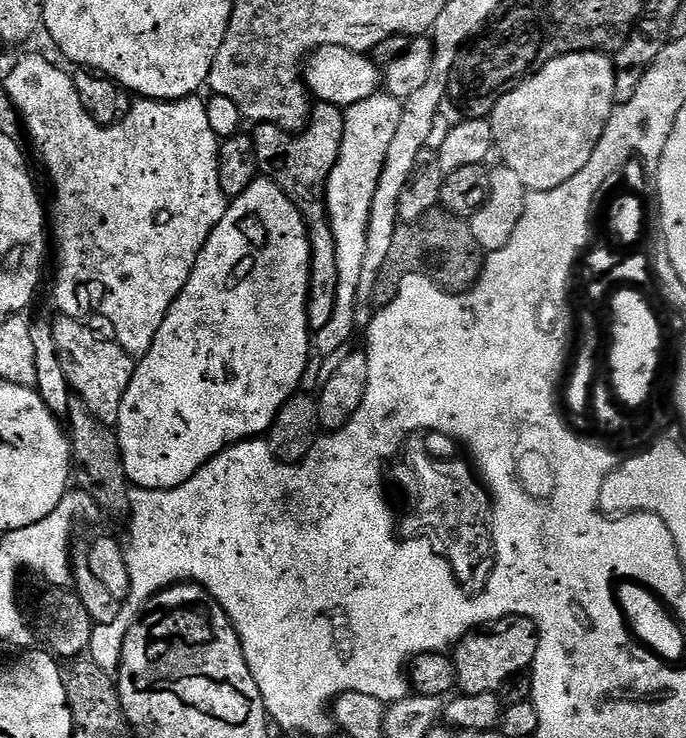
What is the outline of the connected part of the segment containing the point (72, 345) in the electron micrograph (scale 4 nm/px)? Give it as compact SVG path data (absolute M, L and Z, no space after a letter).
M63 314L57 317L52 320L54 342L62 358L62 370L69 388L86 405L90 414L98 418L98 422L115 426L118 422L118 410L122 410L122 398L136 373L137 361L115 339L103 340L102 337L95 336L84 325L87 323L83 319Z

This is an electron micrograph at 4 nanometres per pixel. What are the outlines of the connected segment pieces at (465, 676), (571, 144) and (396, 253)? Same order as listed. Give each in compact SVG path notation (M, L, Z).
M525 616L502 617L492 624L483 625L482 630L469 632L454 648L459 691L466 696L499 693L507 680L531 669L536 663L539 645L540 635L536 624Z
M575 52L554 58L520 85L503 96L490 114L495 151L500 152L503 163L522 178L529 192L554 190L562 182L570 182L598 146L606 130L612 109L617 107L617 67L611 55L603 52Z
M433 210L422 218L401 223L386 253L386 260L389 260L388 276L392 282L399 281L408 272L417 272L453 294L471 289L480 279L485 259L486 253L478 246L478 238L474 238L471 223L443 210Z

